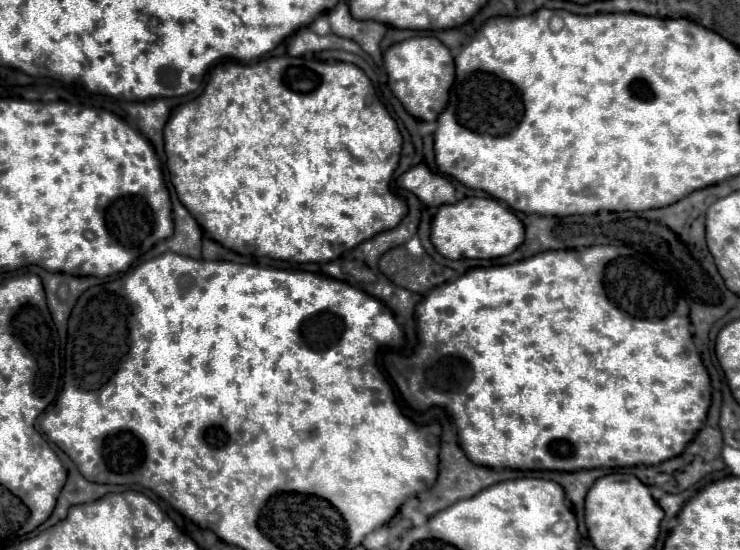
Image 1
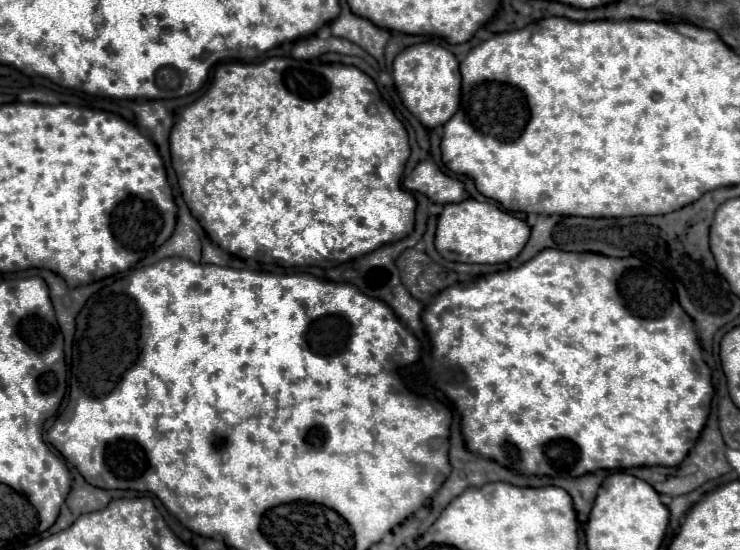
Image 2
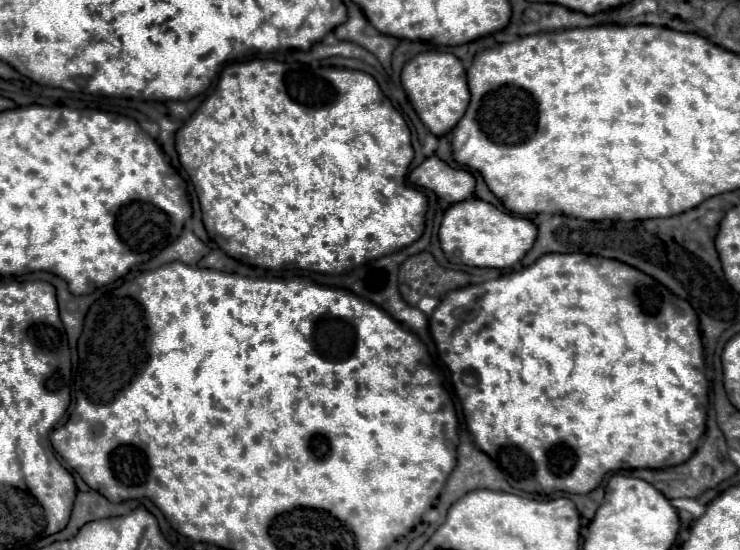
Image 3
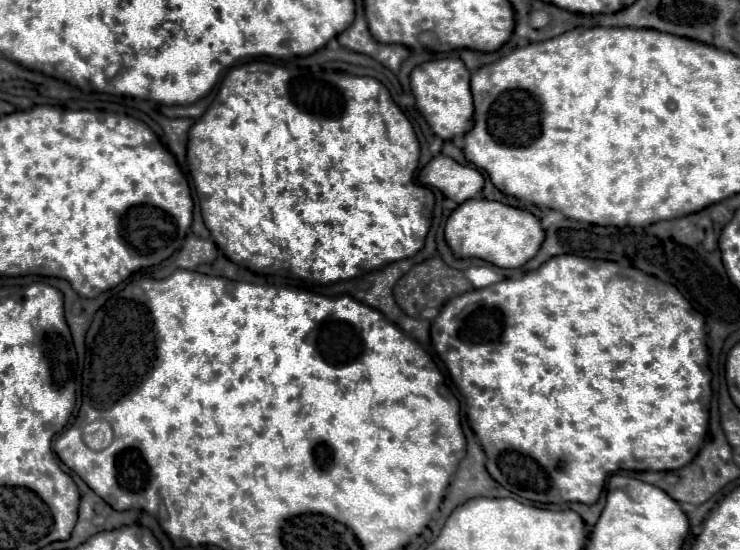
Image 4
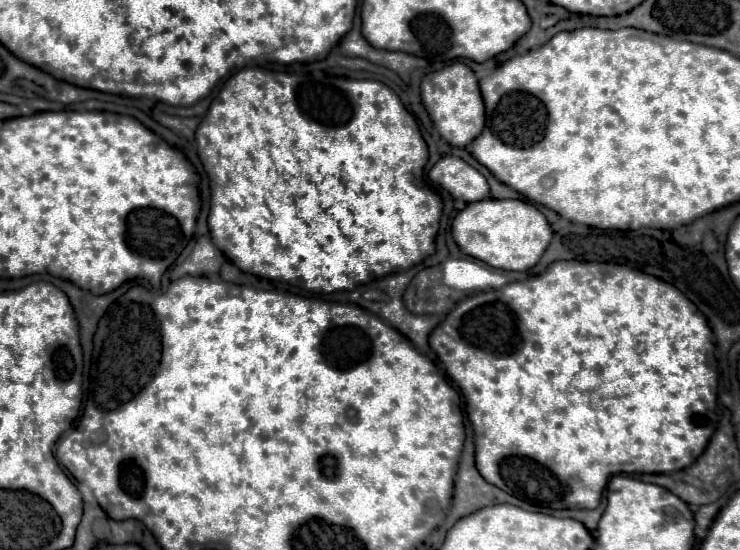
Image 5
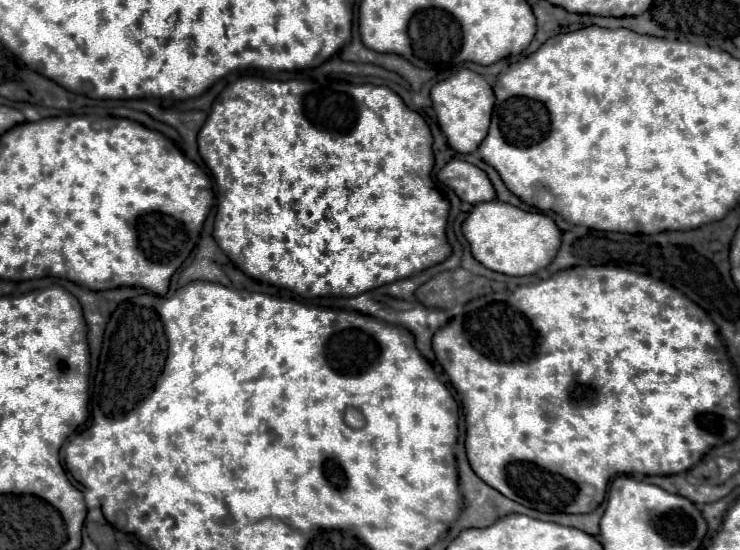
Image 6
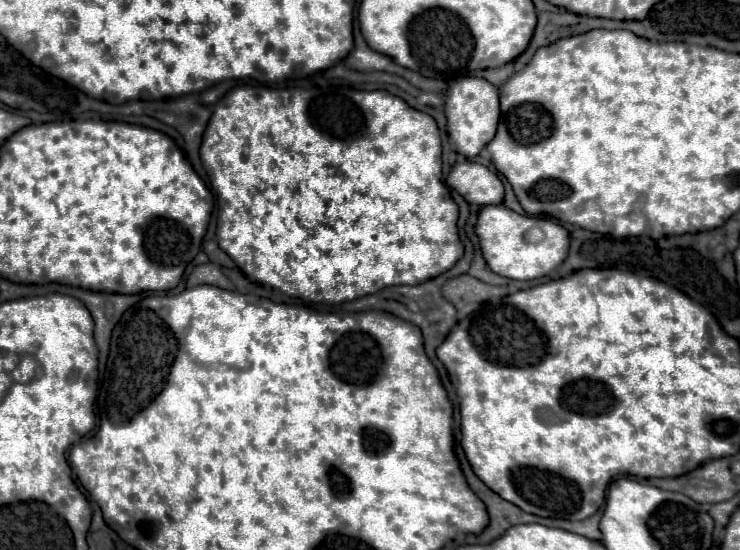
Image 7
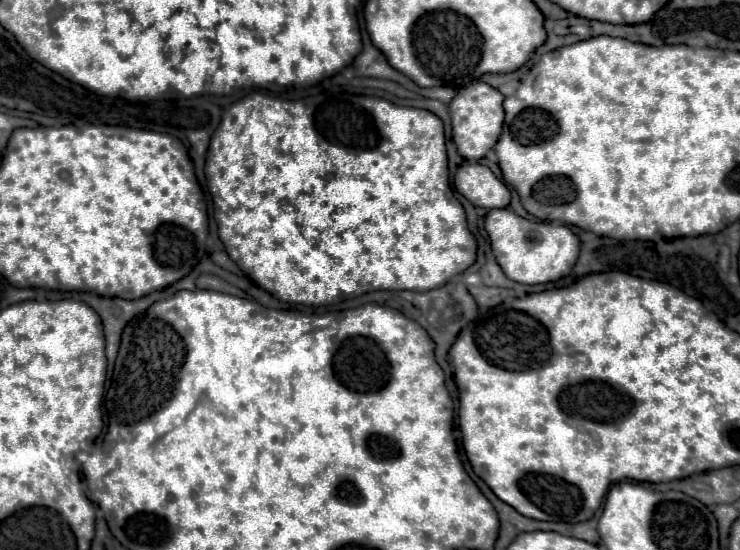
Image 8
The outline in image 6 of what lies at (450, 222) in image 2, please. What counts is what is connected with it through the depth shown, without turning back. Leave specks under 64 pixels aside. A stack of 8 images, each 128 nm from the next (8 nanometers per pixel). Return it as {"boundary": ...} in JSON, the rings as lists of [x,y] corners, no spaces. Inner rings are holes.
{"boundary":[[[500,200],[476,204],[462,222],[462,234],[470,242],[472,256],[480,264],[508,276],[526,276],[546,268],[556,256],[562,238],[562,232],[546,214],[522,210]]]}

